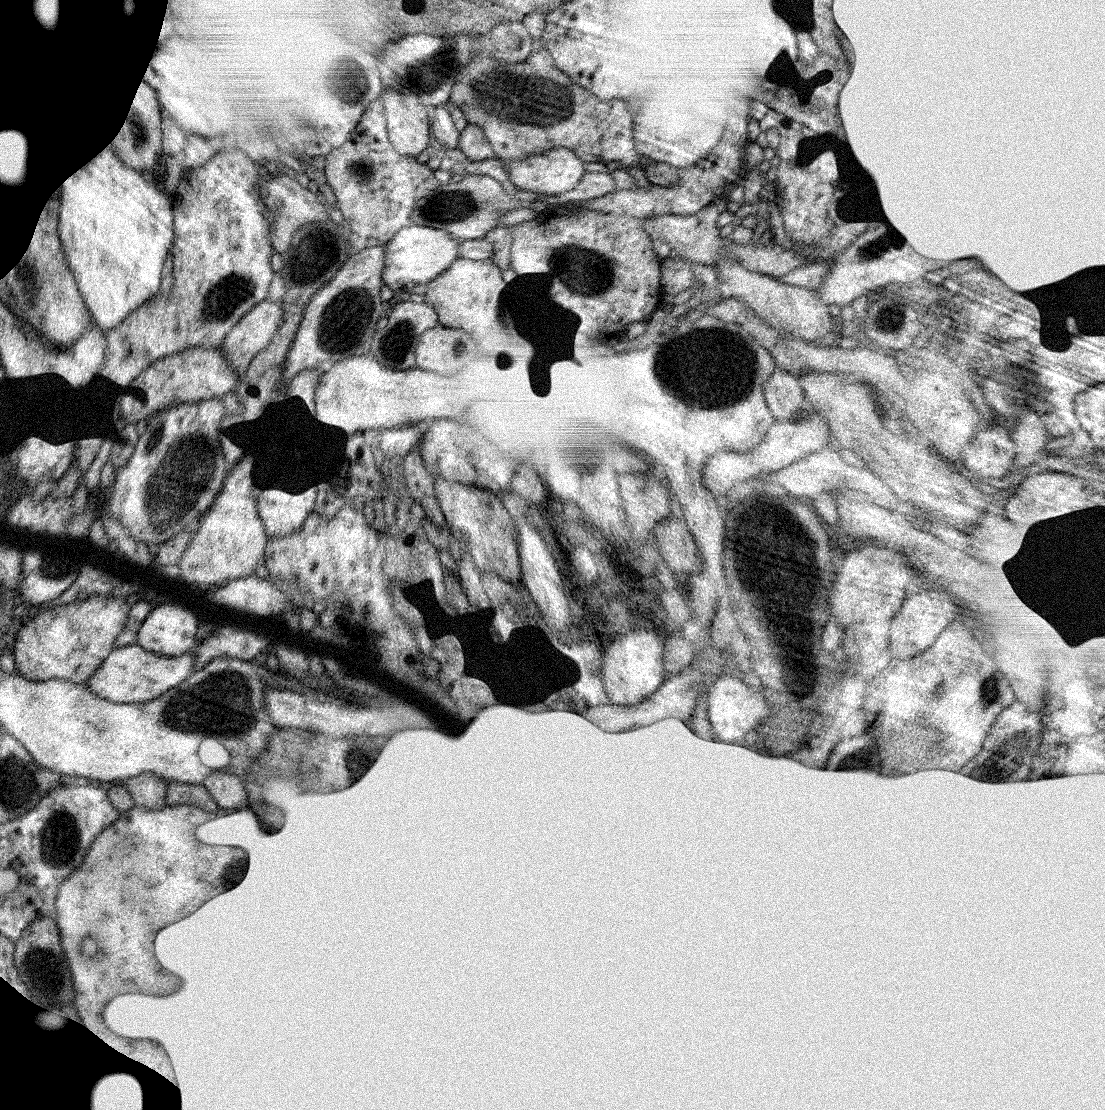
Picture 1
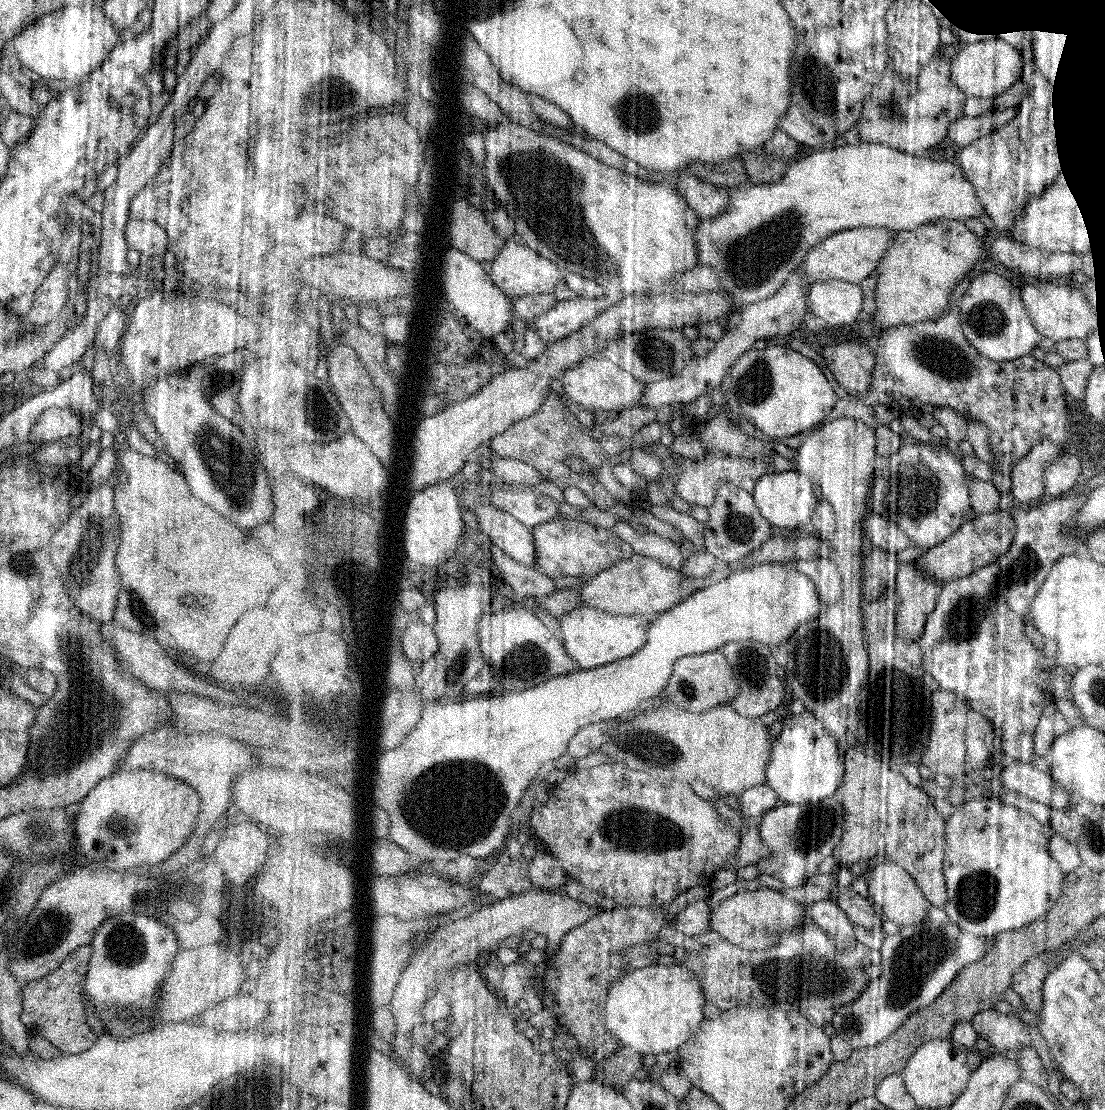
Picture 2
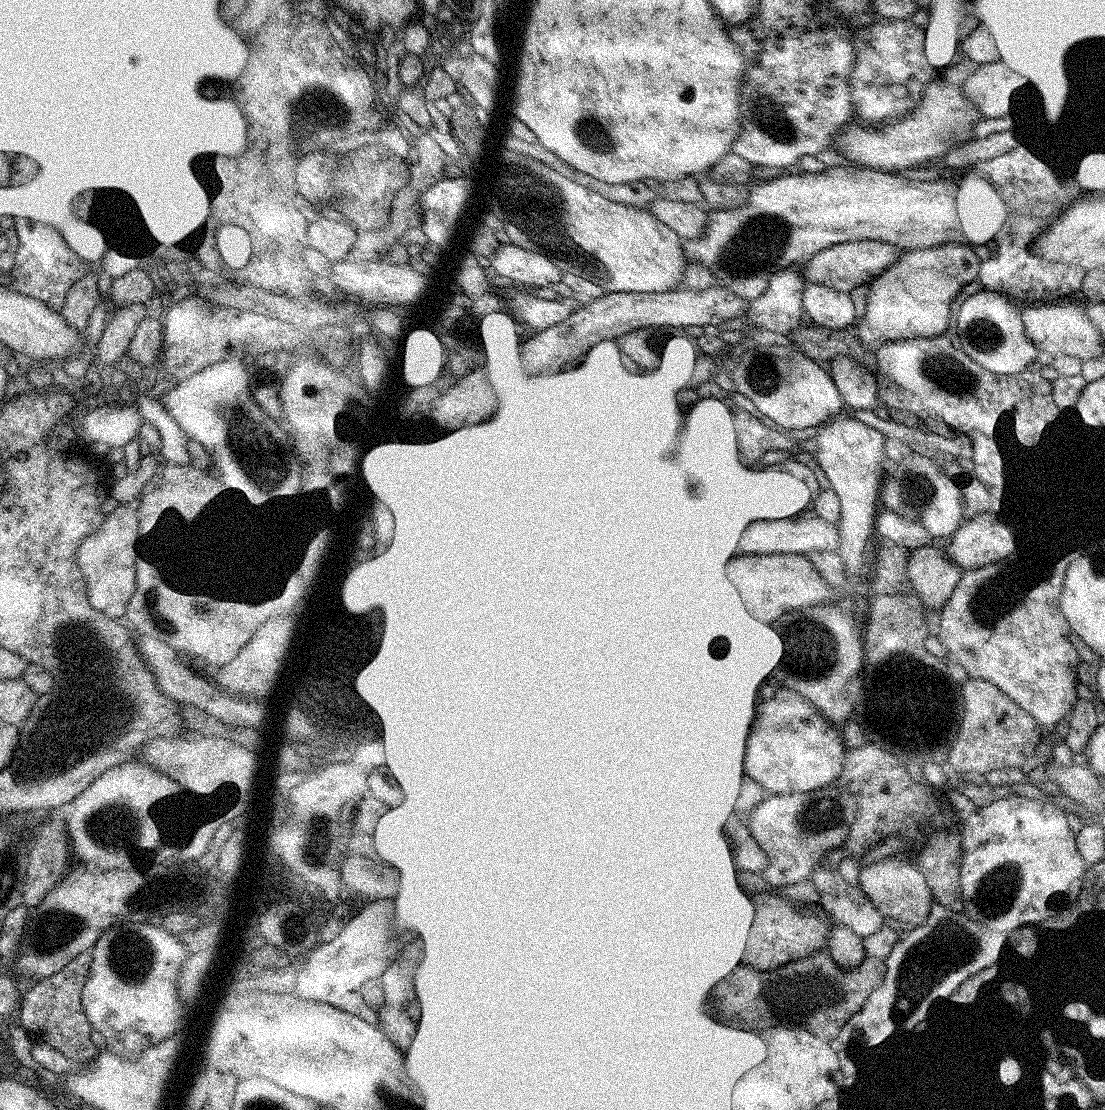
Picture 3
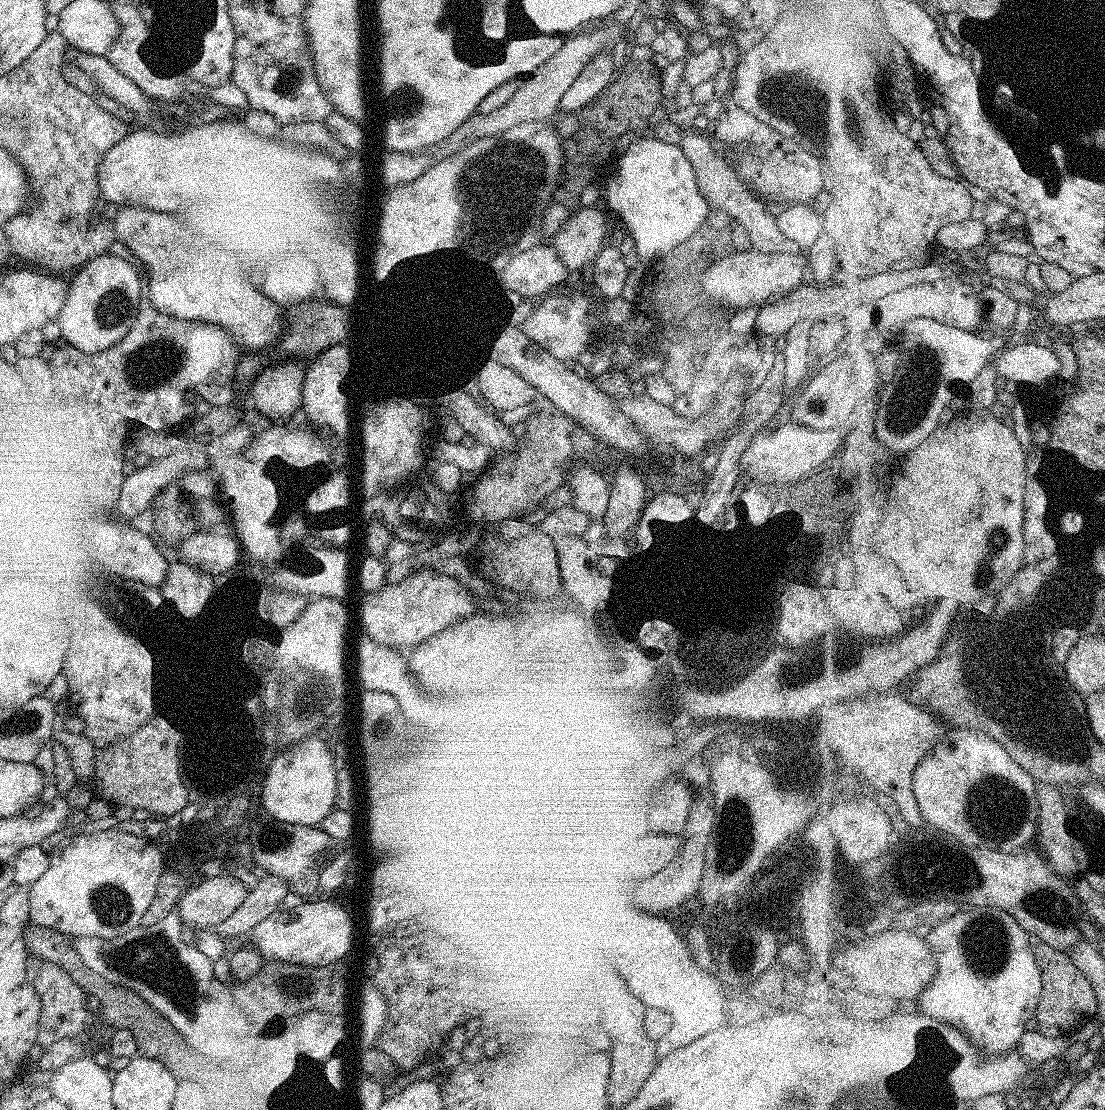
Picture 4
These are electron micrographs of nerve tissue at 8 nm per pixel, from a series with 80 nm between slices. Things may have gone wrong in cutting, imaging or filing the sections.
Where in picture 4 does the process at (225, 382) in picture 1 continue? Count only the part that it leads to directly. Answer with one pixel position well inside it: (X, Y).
(124, 552)

